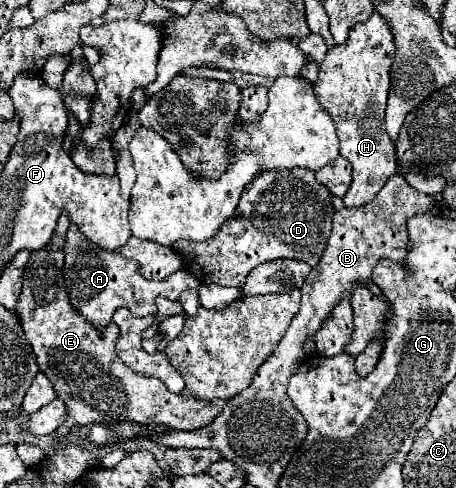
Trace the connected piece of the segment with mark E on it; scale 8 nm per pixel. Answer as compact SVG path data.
M63 210L51 242L41 250L31 252L23 270L21 296L17 300L17 316L33 352L37 354L39 370L53 382L57 398L69 408L65 424L53 436L63 438L73 426L115 420L161 424L173 430L199 430L211 424L223 410L225 400L201 400L189 388L173 394L159 378L127 368L115 354L115 322L97 328L71 306L63 280L63 244L69 224L71 220Z

